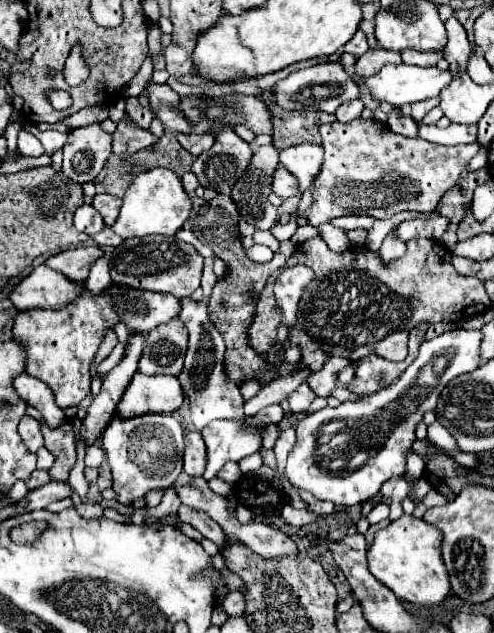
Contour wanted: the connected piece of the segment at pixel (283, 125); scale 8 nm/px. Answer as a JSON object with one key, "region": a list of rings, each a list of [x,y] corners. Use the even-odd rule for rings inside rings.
{"region":[[[273,87],[263,89],[257,95],[273,115],[273,145],[281,151],[299,143],[321,143],[319,123],[335,121],[337,117],[323,111],[281,111],[273,103]]]}

